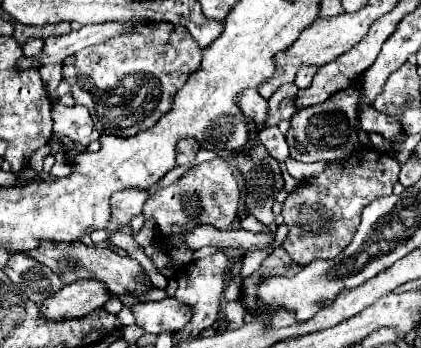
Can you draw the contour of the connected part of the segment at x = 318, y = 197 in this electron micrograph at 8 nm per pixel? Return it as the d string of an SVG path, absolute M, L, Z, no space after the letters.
M375 151L375 155L351 155L341 161L331 161L323 173L303 179L283 203L281 215L289 229L283 249L299 265L307 265L311 259L337 257L351 243L363 207L379 197L391 195L399 171L401 163L393 155L387 151Z

